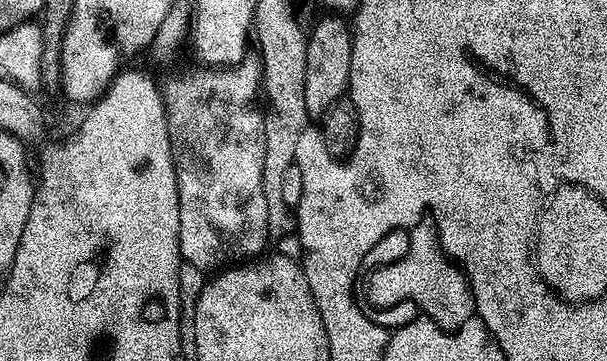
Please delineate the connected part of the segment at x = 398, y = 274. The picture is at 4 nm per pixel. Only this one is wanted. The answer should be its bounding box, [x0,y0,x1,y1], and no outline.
[369,220,476,332]

